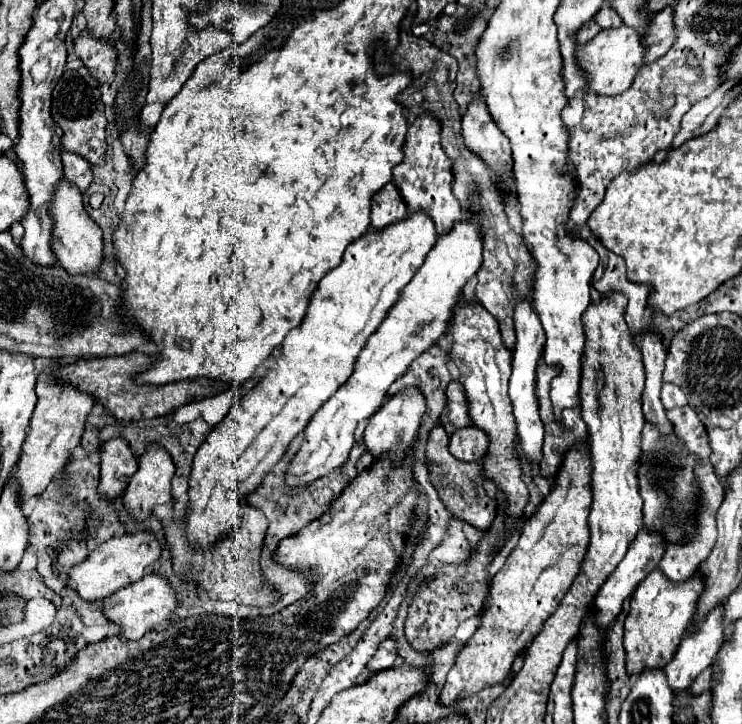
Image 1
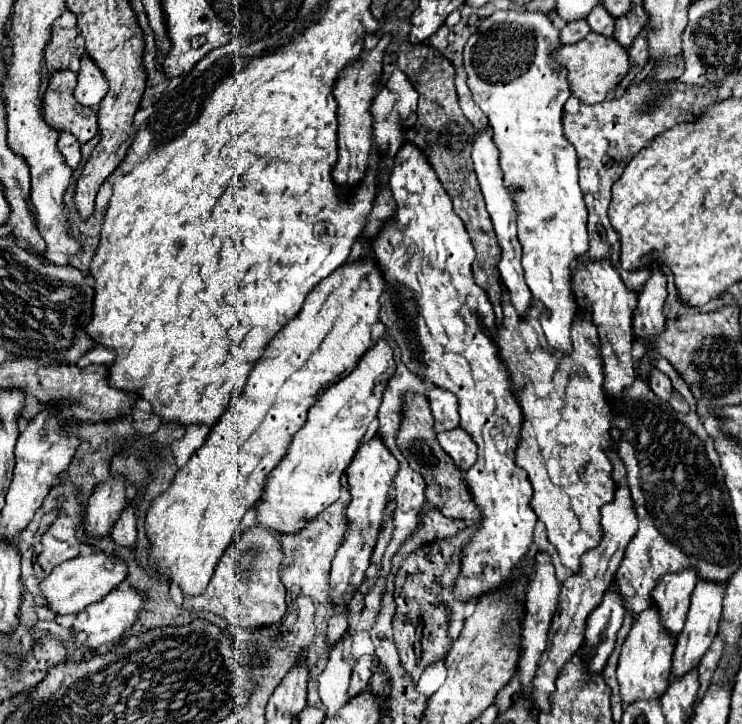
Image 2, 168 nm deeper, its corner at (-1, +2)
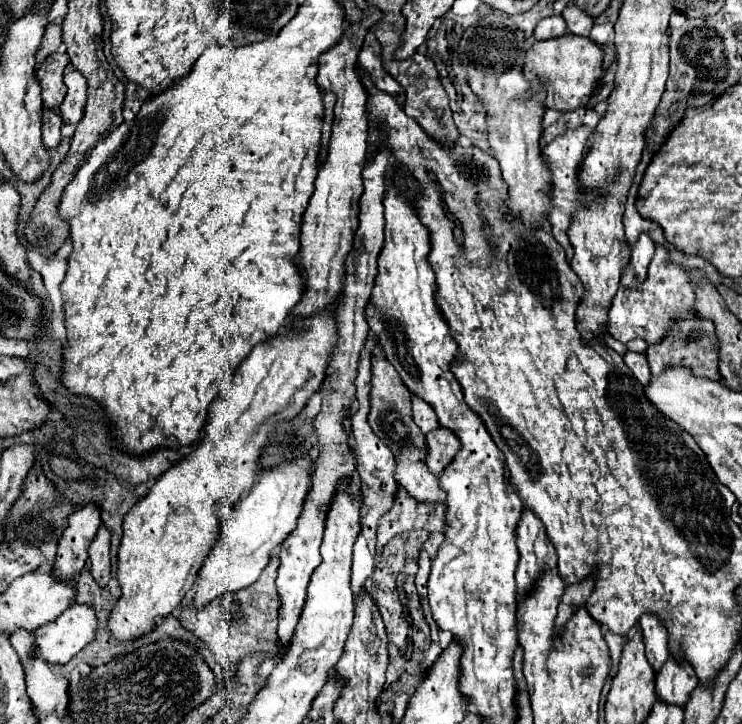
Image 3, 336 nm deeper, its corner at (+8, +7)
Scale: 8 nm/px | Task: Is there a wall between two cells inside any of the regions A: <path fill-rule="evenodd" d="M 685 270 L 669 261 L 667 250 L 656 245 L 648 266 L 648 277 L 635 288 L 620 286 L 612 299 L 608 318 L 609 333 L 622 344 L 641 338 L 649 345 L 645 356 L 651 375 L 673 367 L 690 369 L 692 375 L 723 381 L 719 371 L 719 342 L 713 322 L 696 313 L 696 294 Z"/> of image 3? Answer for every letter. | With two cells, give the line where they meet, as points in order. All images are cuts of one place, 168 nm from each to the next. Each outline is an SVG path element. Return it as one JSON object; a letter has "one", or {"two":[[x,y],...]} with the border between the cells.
{"A":{"two":[[695,312],[673,324],[670,327],[670,331],[658,344],[649,346]]}}

